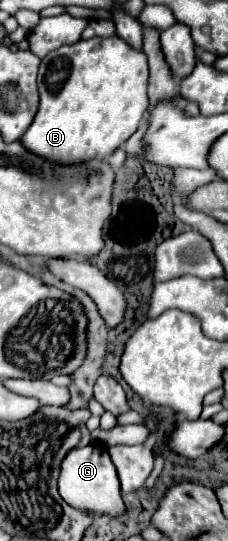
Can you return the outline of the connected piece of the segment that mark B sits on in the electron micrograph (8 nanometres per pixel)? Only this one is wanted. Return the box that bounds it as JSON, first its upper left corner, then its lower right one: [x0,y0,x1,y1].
[22,36,148,162]

